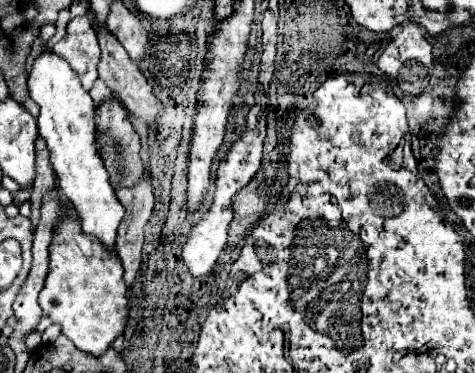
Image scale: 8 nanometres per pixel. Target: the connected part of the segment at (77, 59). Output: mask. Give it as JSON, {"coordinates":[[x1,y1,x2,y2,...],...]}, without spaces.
{"coordinates":[[78,16,68,24,66,36,52,48,56,56,68,60,70,68,80,78,86,92,92,88,98,78,96,64,100,60,100,44,96,38,96,30,88,16]]}

